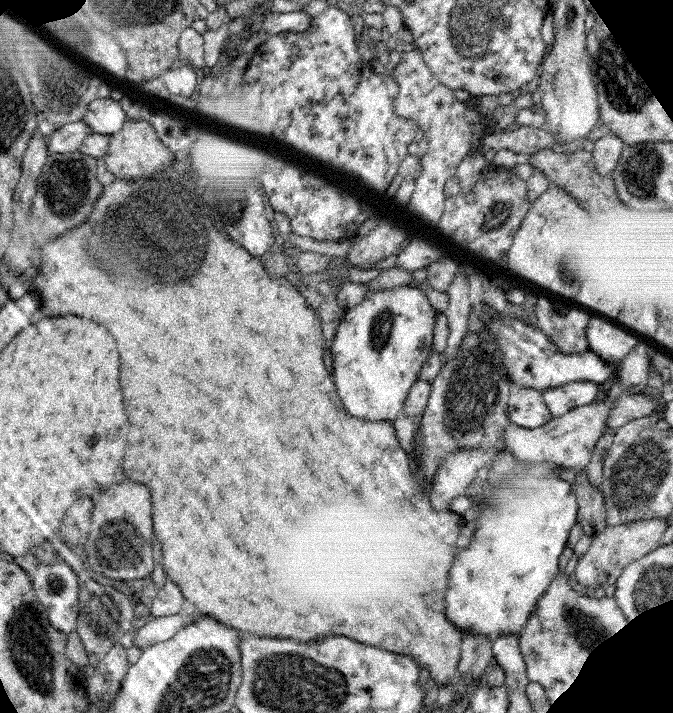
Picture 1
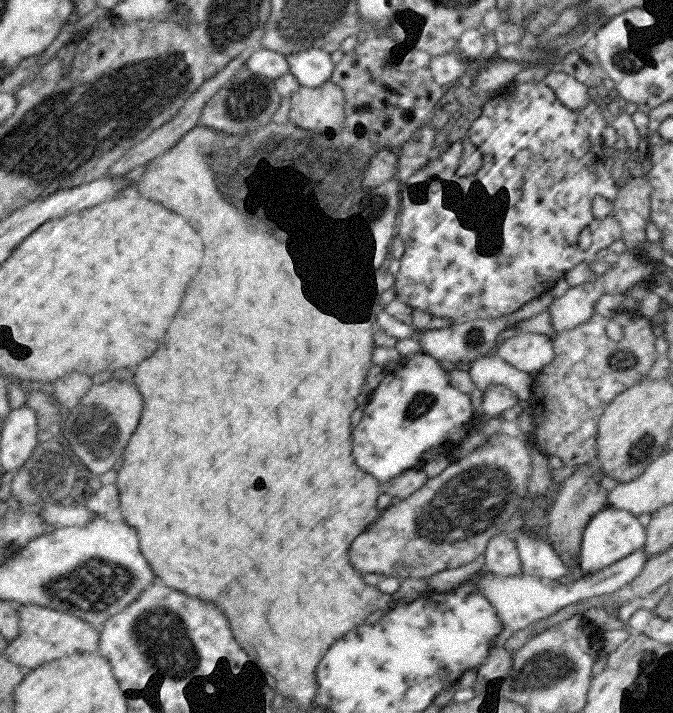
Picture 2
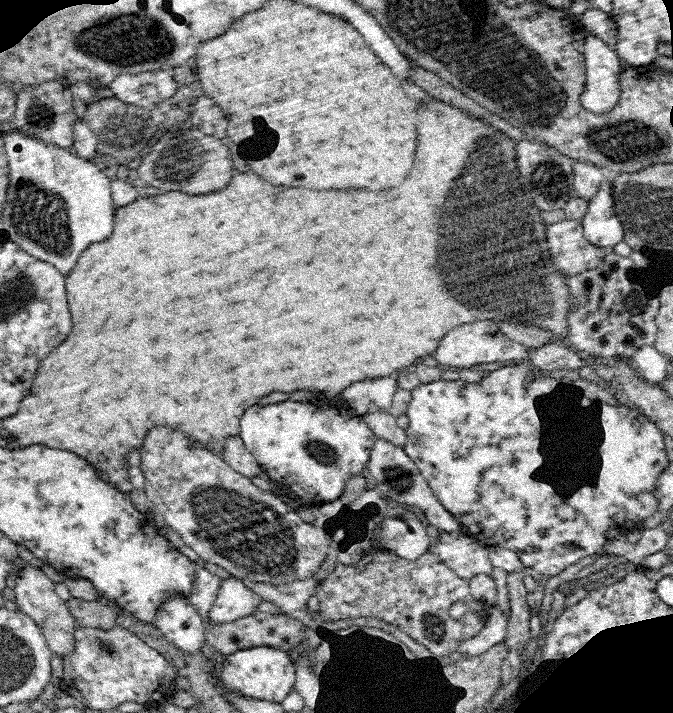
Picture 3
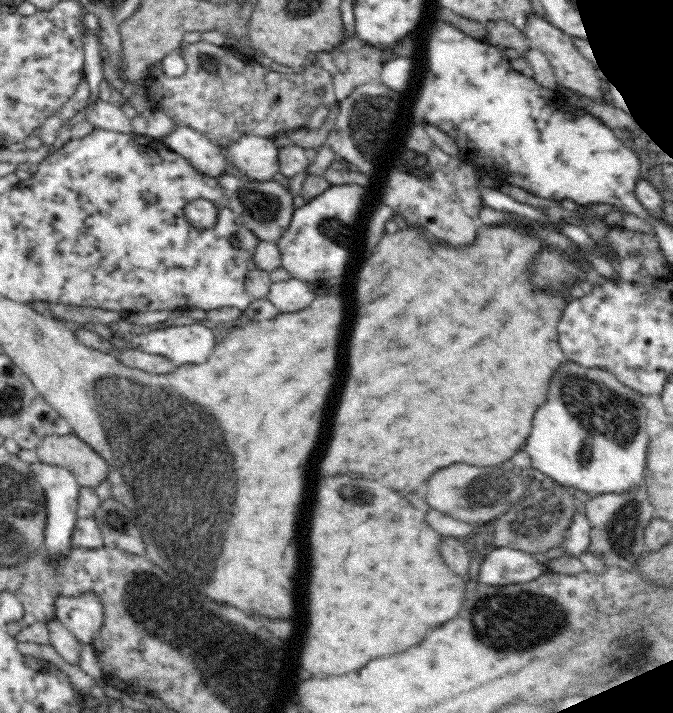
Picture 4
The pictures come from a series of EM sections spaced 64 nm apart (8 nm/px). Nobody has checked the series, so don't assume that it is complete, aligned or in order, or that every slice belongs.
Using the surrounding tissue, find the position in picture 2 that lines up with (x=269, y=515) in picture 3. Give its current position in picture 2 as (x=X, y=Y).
(x=461, y=475)

